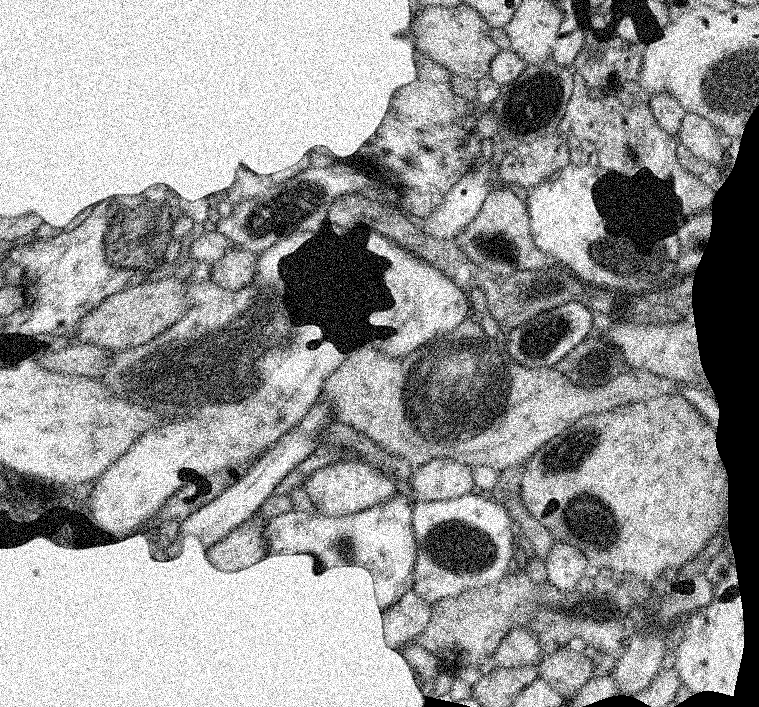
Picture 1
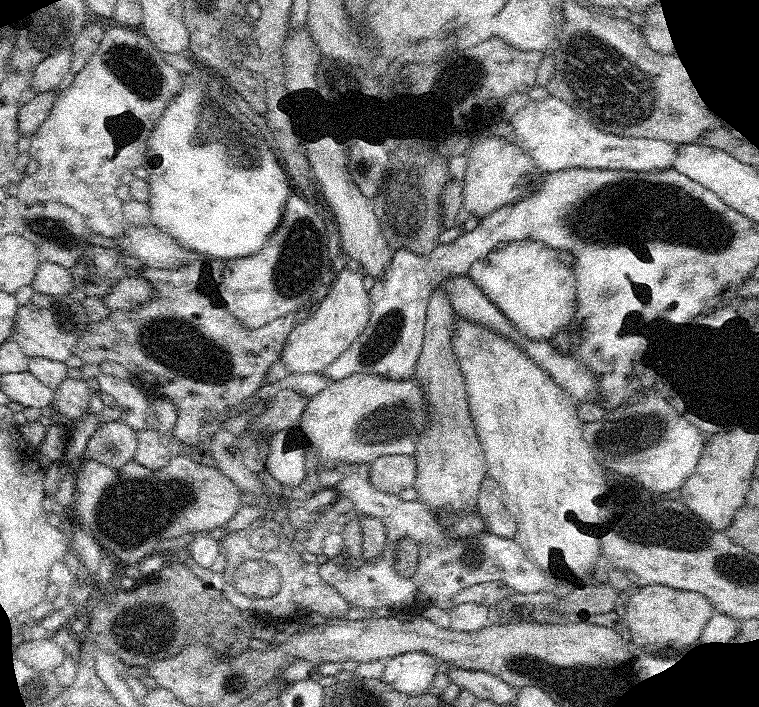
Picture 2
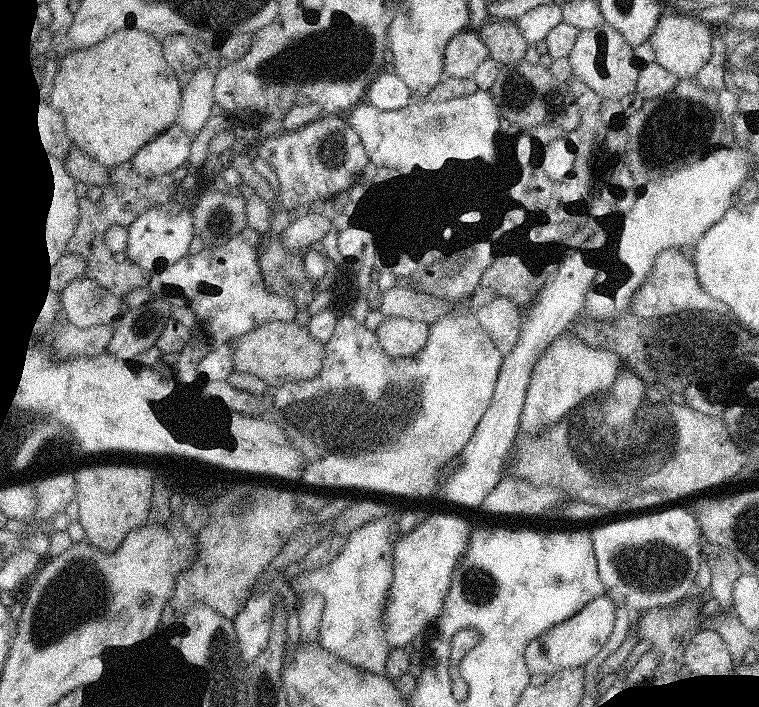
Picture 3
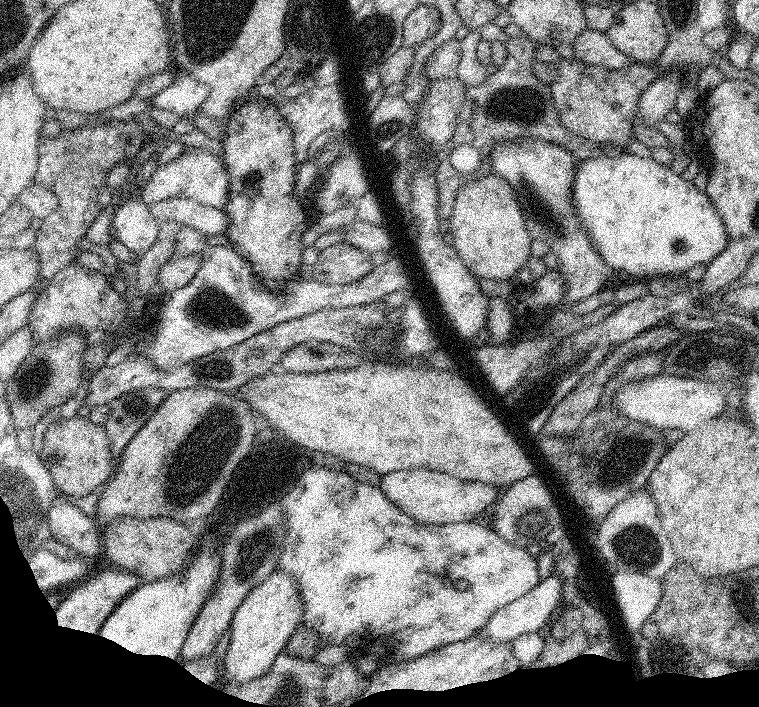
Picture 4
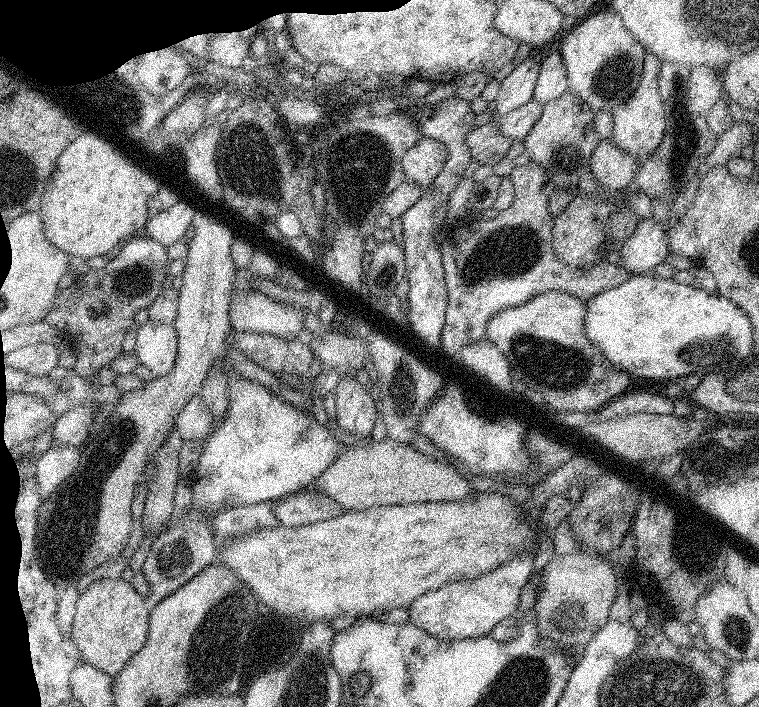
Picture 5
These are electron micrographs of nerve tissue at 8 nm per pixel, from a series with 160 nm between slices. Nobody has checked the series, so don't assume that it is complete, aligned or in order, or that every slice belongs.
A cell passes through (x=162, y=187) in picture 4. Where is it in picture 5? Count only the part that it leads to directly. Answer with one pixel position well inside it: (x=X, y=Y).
(x=246, y=312)

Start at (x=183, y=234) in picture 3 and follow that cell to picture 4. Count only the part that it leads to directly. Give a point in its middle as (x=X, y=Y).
(x=136, y=229)

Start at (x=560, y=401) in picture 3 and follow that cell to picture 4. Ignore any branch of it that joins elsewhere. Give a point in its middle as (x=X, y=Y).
(x=490, y=234)

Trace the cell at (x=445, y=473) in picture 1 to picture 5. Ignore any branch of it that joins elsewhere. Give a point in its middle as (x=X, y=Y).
(x=577, y=592)

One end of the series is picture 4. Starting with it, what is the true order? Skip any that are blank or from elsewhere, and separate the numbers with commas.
4, 5, 2, 1, 3

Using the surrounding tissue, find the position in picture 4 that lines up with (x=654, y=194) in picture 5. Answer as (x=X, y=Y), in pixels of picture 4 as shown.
(x=655, y=84)

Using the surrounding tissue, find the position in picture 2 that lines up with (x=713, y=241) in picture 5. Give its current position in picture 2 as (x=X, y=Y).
(x=93, y=174)

